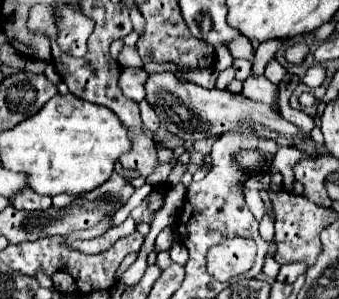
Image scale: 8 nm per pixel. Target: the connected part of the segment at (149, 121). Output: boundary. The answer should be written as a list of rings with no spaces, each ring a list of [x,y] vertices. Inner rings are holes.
[[[142,101],[142,103],[140,103],[140,113],[142,113],[142,123],[144,123],[144,127],[150,129],[152,133],[156,133],[156,129],[160,127],[160,121],[158,121],[154,109],[148,107],[146,101]]]

